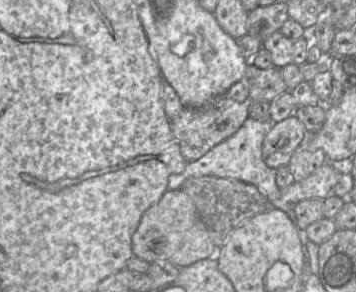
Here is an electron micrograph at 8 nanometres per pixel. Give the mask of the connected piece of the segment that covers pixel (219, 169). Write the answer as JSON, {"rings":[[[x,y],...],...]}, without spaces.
{"rings":[[[248,117],[235,134],[213,147],[198,160],[187,162],[183,172],[171,175],[168,180],[168,190],[179,189],[185,180],[190,177],[201,176],[216,176],[221,178],[235,179],[255,186],[260,194],[269,201],[272,208],[280,209],[289,216],[297,229],[301,244],[305,245],[307,248],[311,274],[318,275],[319,245],[308,239],[306,236],[306,230],[298,227],[294,212],[296,203],[286,203],[281,200],[281,191],[276,184],[276,170],[268,167],[262,159],[263,140],[271,128],[271,120],[257,121]]]}

